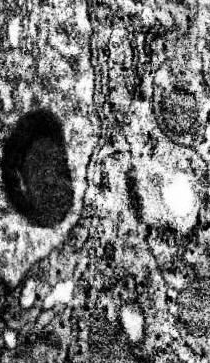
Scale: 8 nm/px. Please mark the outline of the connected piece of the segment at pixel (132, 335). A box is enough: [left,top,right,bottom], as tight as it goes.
[118,302,146,346]

